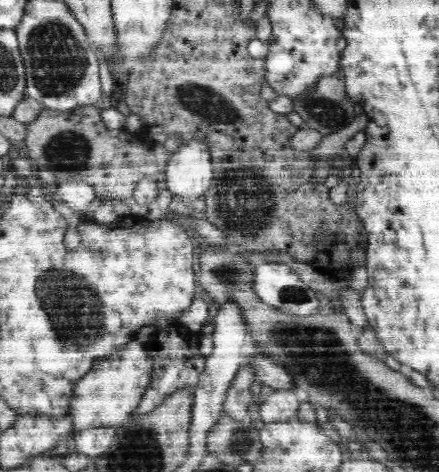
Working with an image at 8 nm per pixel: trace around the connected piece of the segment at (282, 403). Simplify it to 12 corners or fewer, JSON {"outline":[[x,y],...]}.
{"outline":[[293,389],[273,391],[260,403],[264,423],[294,418],[299,400]]}

